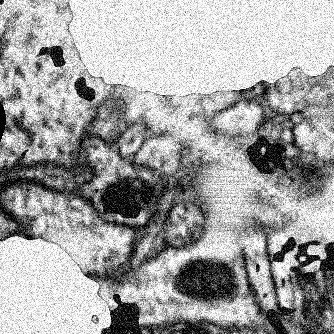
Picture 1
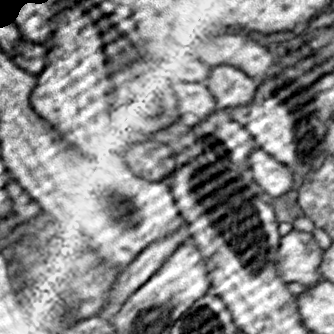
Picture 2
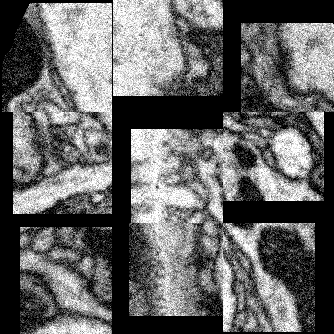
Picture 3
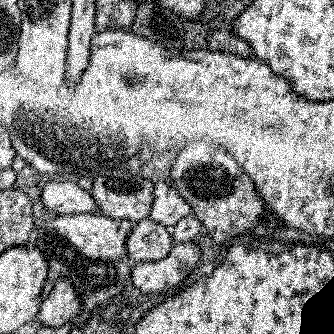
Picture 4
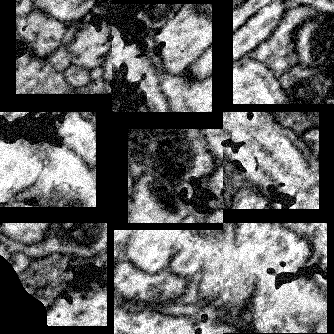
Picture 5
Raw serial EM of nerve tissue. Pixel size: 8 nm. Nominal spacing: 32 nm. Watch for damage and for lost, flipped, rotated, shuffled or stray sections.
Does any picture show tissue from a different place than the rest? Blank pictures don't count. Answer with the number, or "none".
3

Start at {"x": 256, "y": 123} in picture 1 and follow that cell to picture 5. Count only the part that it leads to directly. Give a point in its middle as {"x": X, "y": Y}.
{"x": 77, "y": 132}

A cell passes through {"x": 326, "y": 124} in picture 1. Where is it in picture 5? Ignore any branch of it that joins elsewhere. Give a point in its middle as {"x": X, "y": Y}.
{"x": 87, "y": 50}

